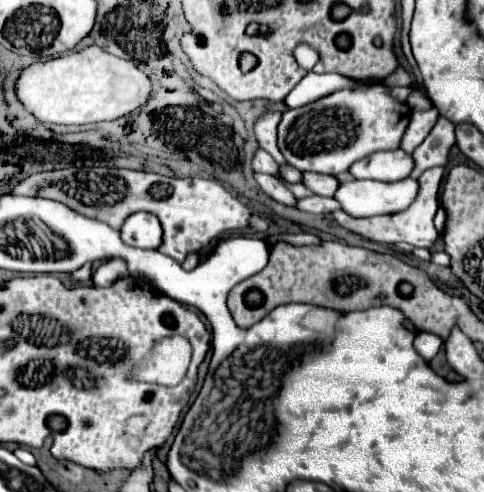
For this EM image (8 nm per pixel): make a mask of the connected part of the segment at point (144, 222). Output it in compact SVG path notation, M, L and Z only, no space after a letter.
M136 212L126 218L120 228L122 240L134 248L158 248L162 244L162 228L154 214Z

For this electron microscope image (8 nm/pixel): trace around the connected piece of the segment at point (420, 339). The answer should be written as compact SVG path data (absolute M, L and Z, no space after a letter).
M418 332L418 334L416 334L416 340L414 340L416 352L418 352L426 362L430 362L430 360L438 354L438 350L440 350L442 344L444 344L444 340L438 338L436 334L430 334L430 332Z

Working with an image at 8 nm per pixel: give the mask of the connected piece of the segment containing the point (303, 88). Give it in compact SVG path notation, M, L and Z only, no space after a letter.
M308 72L296 86L294 90L286 96L286 106L288 108L298 108L306 106L310 102L316 102L318 98L330 94L330 74L316 74Z

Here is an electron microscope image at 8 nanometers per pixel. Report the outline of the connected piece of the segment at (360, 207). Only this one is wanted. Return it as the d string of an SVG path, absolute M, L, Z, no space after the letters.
M412 178L398 182L352 180L338 186L334 200L346 214L354 218L368 218L378 214L394 214L408 208L416 192L418 182Z

